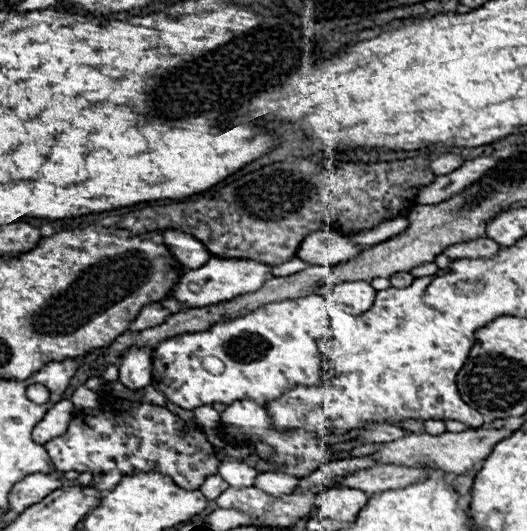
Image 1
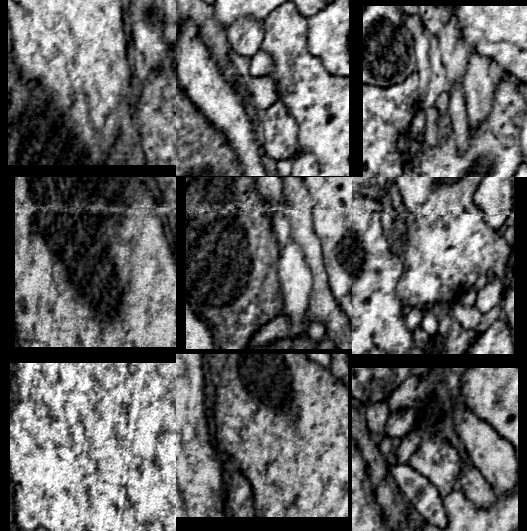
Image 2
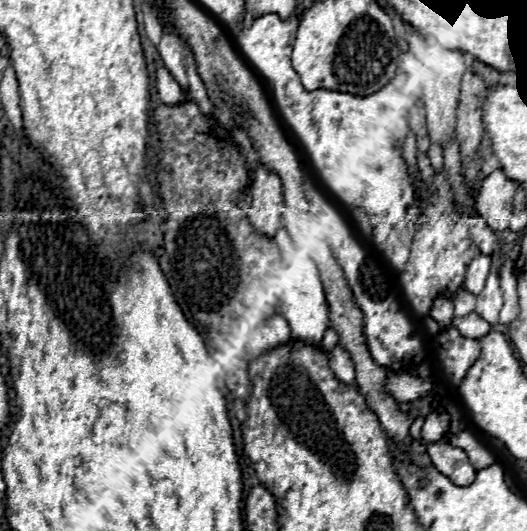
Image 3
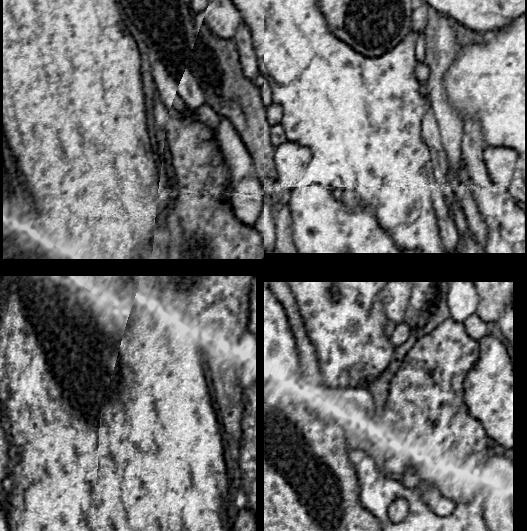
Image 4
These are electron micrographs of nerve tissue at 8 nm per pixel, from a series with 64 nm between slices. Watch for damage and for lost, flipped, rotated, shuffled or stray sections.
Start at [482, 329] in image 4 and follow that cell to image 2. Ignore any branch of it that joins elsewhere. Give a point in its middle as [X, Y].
[469, 317]

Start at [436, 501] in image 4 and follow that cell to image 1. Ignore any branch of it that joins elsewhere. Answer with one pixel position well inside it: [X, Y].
[55, 422]

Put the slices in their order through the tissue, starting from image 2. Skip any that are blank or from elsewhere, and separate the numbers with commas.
2, 3, 1, 4

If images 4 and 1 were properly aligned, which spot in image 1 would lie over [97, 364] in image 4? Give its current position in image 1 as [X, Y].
[181, 106]

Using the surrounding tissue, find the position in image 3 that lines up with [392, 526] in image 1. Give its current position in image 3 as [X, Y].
[521, 144]

